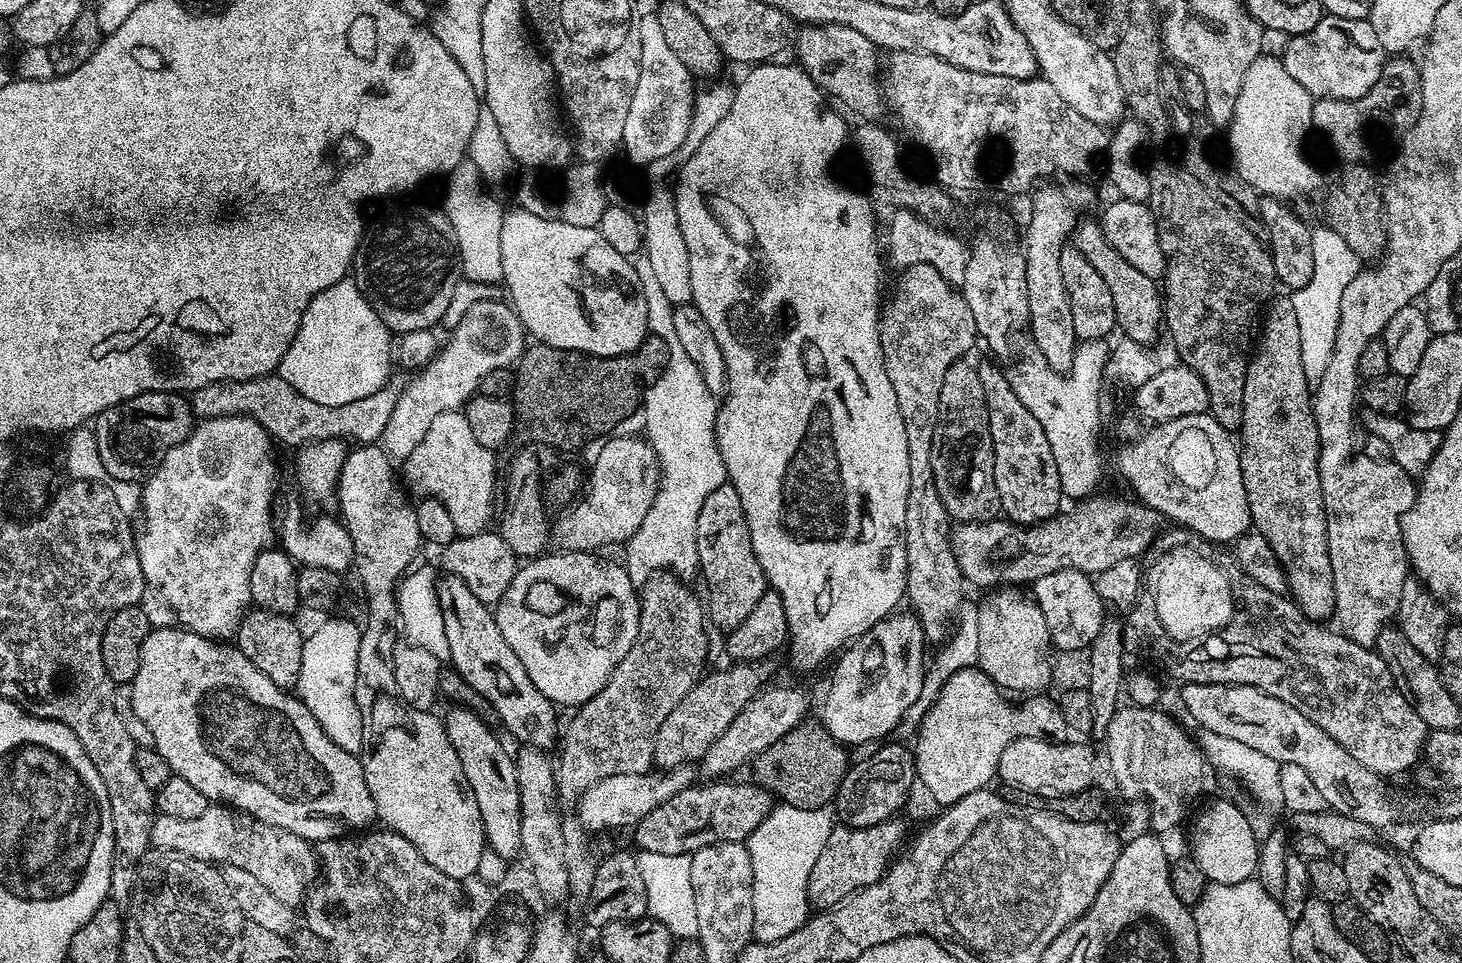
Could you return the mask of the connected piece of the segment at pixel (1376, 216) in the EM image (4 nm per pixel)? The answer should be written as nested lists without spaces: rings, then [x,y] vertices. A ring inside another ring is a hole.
[[[1348,164],[1345,169],[1336,193],[1328,200],[1327,227],[1333,228],[1361,261],[1379,261],[1388,245],[1381,181],[1371,172],[1368,164]]]

